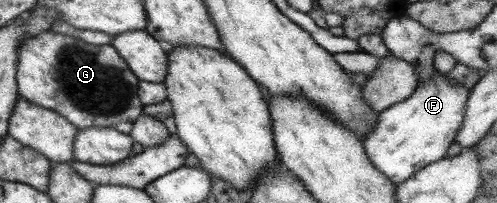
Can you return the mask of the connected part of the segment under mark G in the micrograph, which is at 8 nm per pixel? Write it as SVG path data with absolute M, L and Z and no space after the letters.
M43 31L39 35L28 35L17 53L18 97L63 116L78 131L107 127L130 134L143 107L137 97L139 79L111 44L93 46L70 35Z

